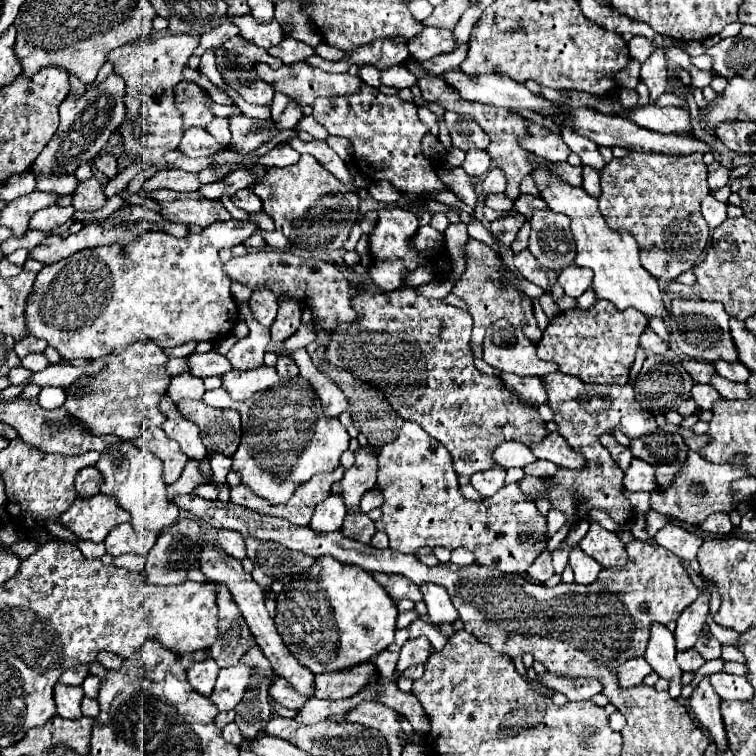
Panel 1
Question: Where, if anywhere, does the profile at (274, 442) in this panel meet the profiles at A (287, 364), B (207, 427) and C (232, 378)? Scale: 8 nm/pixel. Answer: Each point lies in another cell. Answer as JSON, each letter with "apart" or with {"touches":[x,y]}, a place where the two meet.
{"A":{"touches":[290,379]},"B":{"touches":[240,429]},"C":{"touches":[251,395]}}

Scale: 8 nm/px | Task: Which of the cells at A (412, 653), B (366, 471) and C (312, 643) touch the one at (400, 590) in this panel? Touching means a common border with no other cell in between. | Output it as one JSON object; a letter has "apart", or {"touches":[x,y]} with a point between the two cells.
{"A":"apart","B":"apart","C":{"touches":[382,586]}}

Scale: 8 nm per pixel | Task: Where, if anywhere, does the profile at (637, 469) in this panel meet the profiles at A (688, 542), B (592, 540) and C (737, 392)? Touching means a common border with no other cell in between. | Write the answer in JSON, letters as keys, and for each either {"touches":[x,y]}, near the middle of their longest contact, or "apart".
{"A":"apart","B":"apart","C":"apart"}

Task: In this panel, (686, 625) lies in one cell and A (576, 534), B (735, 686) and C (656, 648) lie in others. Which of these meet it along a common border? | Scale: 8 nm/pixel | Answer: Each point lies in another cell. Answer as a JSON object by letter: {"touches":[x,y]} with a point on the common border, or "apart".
{"A":"apart","B":"apart","C":{"touches":[674,642]}}

